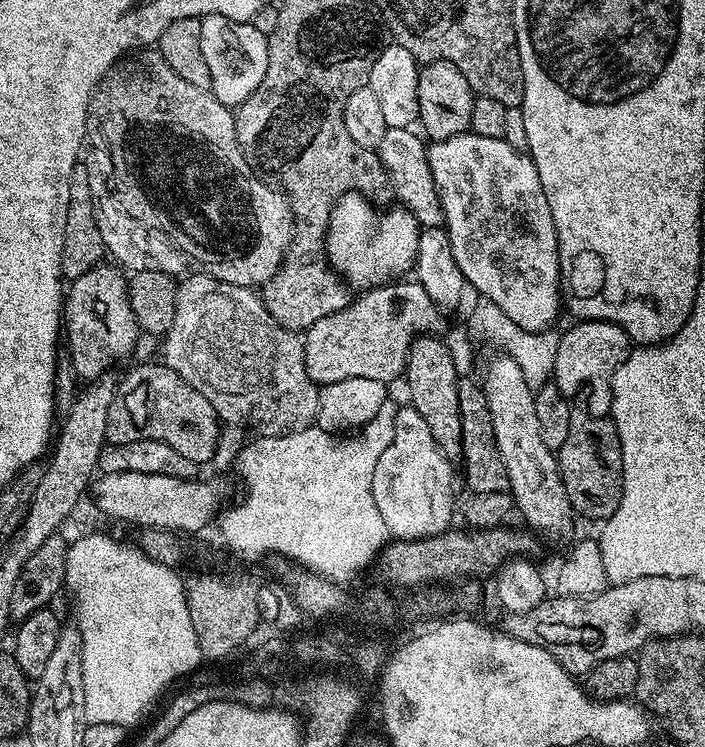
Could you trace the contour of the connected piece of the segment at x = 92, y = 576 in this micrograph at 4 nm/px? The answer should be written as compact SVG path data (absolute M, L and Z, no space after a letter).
M92 532L89 536L80 536L74 539L68 545L66 554L66 578L64 583L67 591L76 595L76 620L75 627L80 629L82 638L82 682L84 683L84 718L88 724L113 724L122 726L125 730L131 729L131 724L136 724L152 708L152 703L164 692L167 684L175 682L179 676L184 676L187 672L195 670L199 664L202 664L200 647L198 646L198 634L194 630L194 622L190 618L188 609L188 593L186 591L185 581L180 580L176 573L177 569L170 564L154 562L135 543L123 544L120 540L115 540L112 536L107 536L104 532Z

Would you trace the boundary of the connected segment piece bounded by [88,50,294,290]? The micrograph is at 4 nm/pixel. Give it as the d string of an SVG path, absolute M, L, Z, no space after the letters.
M136 50L117 60L116 65L100 79L100 84L92 94L92 101L88 103L88 119L94 132L96 128L101 142L104 143L101 144L103 151L110 154L112 163L110 180L114 185L116 202L126 210L126 214L130 214L138 222L145 224L147 228L153 228L154 231L160 232L170 243L180 247L181 252L189 261L197 260L204 267L201 269L207 275L218 278L222 282L230 282L234 286L256 290L268 284L270 278L274 278L274 274L279 272L280 264L284 261L284 253L287 252L292 241L294 223L292 205L288 203L288 197L284 195L283 191L279 187L273 186L267 179L261 178L256 169L244 157L242 146L238 146L236 117L229 105L218 102L218 98L212 95L211 91L198 90L198 86L193 86L191 82L183 80L166 63L166 58L160 56L159 51Z

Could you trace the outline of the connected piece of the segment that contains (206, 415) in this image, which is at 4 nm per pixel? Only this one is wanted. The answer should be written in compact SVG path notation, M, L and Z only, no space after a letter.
M163 362L157 364L140 364L125 374L124 380L119 381L116 397L110 406L108 415L109 445L125 444L126 442L138 442L139 440L153 440L154 442L166 442L166 446L174 446L182 458L190 458L198 466L211 461L216 455L216 441L222 431L218 423L218 417L214 406L190 382L186 382L177 372L170 370Z

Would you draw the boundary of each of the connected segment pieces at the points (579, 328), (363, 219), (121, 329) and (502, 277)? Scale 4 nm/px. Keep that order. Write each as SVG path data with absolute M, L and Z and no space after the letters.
M582 320L559 333L552 354L551 379L569 398L588 387L586 407L591 416L607 417L612 410L612 378L616 366L628 357L630 341L617 324L601 320Z
M348 192L332 208L330 222L328 223L328 261L333 268L340 273L341 277L353 289L367 290L379 288L387 284L393 278L400 278L403 272L411 273L416 263L416 251L418 250L418 238L421 226L416 220L416 215L409 212L403 206L395 206L389 212L375 212L373 201L358 192Z
M101 262L96 265L95 268L91 268L86 274L82 274L78 279L71 281L67 285L66 295L64 297L64 311L62 313L62 328L66 333L66 344L68 340L68 354L72 358L70 361L70 367L73 372L76 373L77 377L81 381L91 382L96 380L98 377L105 375L112 367L115 366L119 360L124 360L132 351L136 348L136 339L142 336L138 322L134 318L134 310L130 310L130 298L128 297L128 276L115 263L112 262Z
M466 131L461 136L437 140L427 145L428 165L434 178L434 186L440 195L440 205L444 211L443 229L450 240L450 250L454 252L454 262L458 262L458 270L462 270L464 283L469 289L481 292L483 299L489 304L498 306L510 322L522 326L527 332L543 332L553 327L556 315L562 312L562 297L560 295L560 263L558 262L558 234L554 230L554 214L550 214L550 202L546 202L546 190L542 190L542 178L538 178L538 170L532 157L521 149L512 147L507 139L482 138L478 134Z

